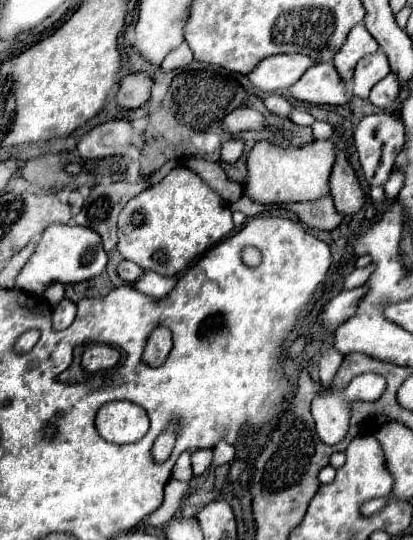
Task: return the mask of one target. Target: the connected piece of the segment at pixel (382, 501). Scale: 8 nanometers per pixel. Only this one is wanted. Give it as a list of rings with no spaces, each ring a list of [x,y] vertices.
[[[374,498],[374,500],[370,500],[370,502],[366,502],[362,506],[362,514],[364,516],[372,516],[372,514],[382,512],[384,508],[386,508],[386,498]]]

